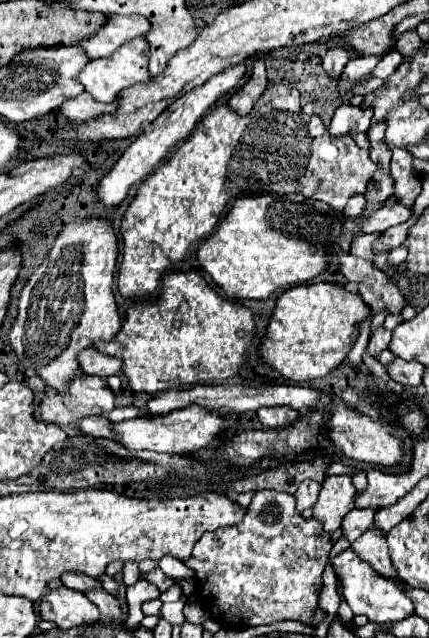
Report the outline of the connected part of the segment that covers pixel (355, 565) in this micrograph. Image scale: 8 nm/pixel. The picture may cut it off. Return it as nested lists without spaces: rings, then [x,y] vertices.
[[[353,550],[341,552],[333,558],[333,568],[337,576],[343,580],[343,596],[351,606],[353,614],[365,614],[369,622],[399,622],[413,614],[413,602],[401,592],[403,588],[395,584],[395,580],[379,576],[367,562],[363,562]]]

